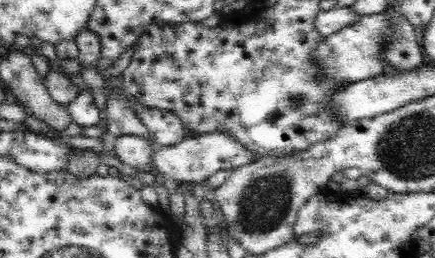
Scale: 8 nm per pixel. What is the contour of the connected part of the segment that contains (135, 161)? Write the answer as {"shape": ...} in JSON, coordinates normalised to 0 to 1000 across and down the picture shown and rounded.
{"shape":[[[276,523],[267,535],[264,585],[283,632],[354,678],[347,659],[347,609],[359,581],[347,547],[320,523]]]}

